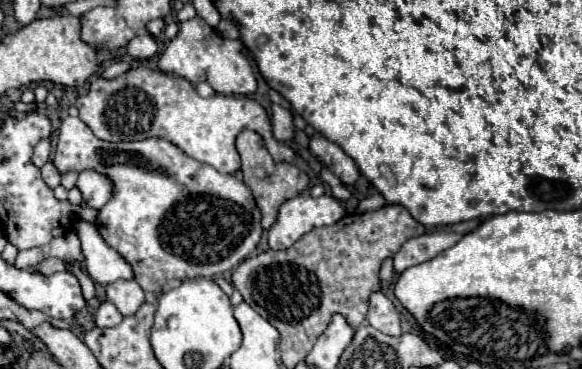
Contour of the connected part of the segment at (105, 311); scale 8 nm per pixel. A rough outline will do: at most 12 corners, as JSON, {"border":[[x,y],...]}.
{"border":[[109,301],[101,303],[95,313],[95,325],[115,327],[121,313]]}

